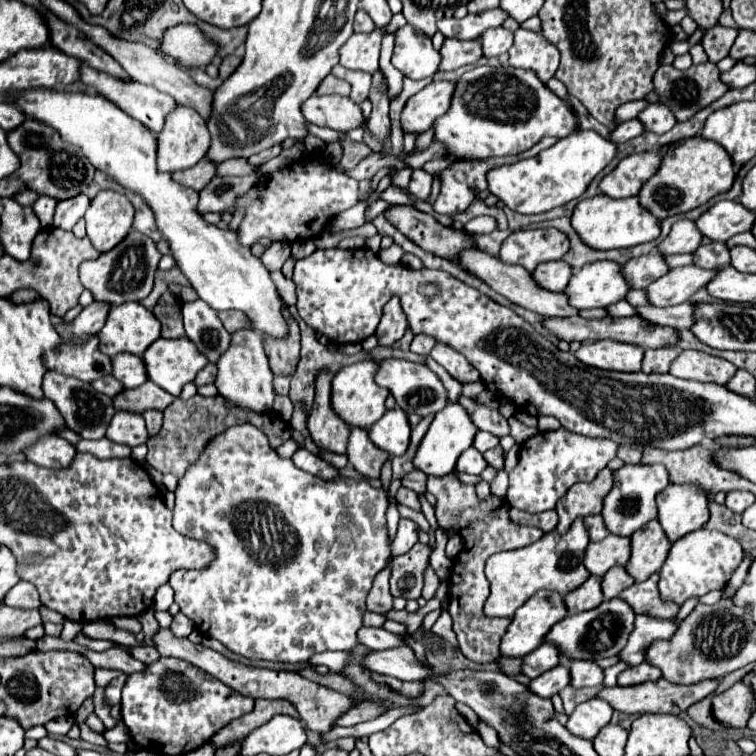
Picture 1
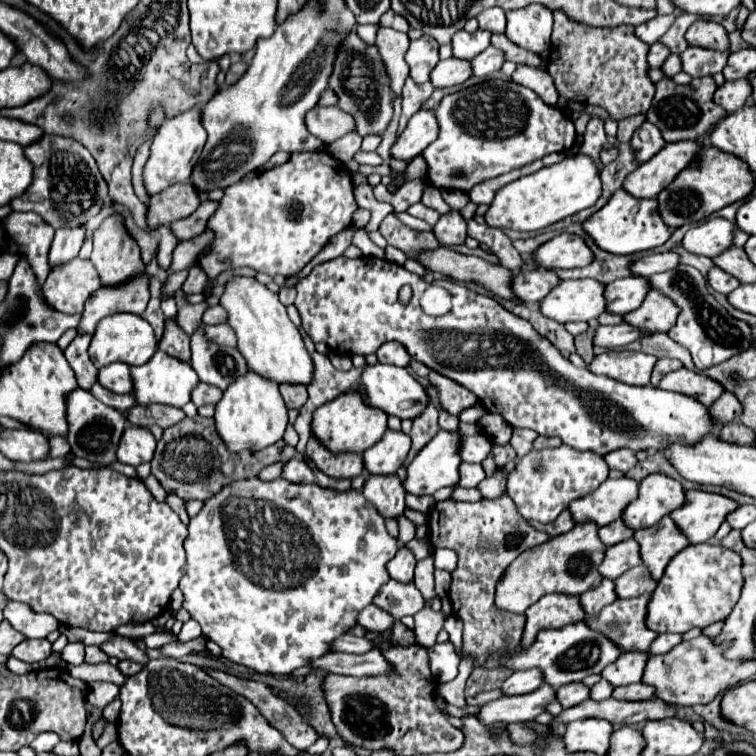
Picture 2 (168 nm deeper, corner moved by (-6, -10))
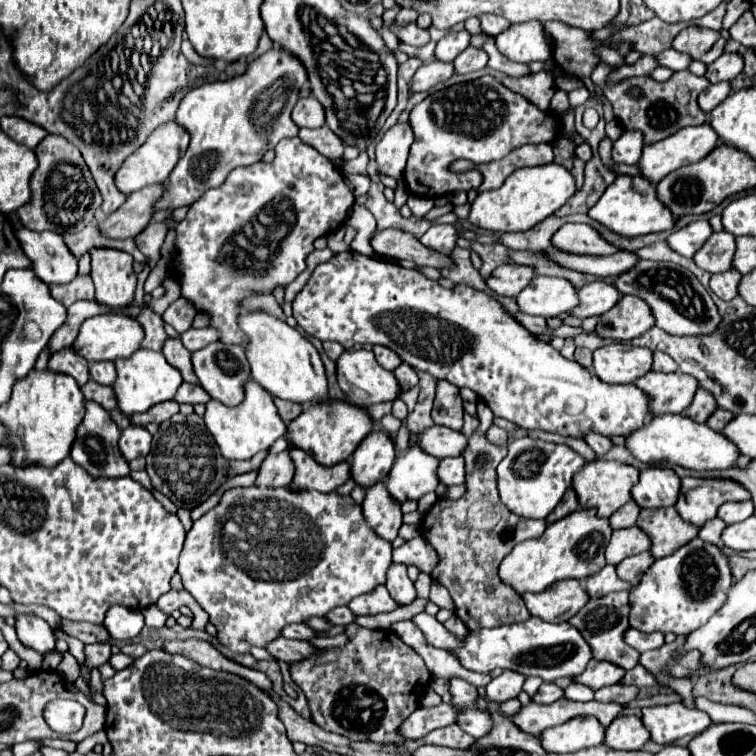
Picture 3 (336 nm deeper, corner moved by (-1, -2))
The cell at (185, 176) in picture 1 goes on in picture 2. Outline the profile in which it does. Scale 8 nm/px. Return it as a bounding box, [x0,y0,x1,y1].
[148,183,200,229]

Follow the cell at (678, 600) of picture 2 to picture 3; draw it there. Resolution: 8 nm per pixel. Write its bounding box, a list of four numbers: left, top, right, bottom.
[629,537,731,635]

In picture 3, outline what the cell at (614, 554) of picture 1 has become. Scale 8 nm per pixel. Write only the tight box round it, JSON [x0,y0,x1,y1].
[605,525,651,565]

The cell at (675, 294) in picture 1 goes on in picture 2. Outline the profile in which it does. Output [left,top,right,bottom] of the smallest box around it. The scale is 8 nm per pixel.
[624,289,680,333]

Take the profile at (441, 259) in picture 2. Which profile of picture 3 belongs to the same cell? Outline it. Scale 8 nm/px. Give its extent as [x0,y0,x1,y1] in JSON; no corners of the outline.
[371,229,451,269]

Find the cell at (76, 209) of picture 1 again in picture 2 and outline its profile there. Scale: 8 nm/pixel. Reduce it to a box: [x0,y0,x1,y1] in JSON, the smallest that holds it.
[50,227,86,265]

